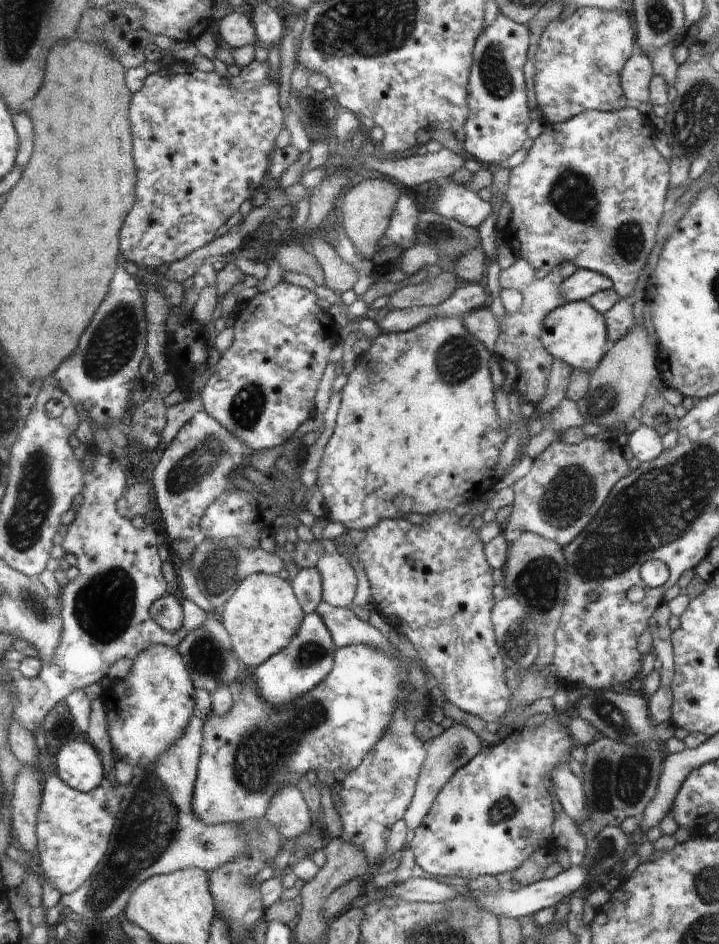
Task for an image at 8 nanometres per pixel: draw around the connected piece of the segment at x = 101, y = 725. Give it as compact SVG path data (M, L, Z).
M99 697L91 701L91 717L88 727L88 738L92 746L102 755L103 766L110 768L114 766L113 748L111 738L108 732L108 721L104 701Z

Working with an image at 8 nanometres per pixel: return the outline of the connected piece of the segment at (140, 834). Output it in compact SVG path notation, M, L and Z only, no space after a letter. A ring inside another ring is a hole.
M192 717L186 732L166 750L160 761L148 769L138 767L137 773L123 788L122 805L104 858L94 868L86 885L73 895L63 895L61 904L48 913L49 926L55 926L66 914L79 919L117 920L120 912L126 909L130 894L154 875L194 867L211 872L252 852L266 853L274 858L282 836L278 828L264 817L256 832L252 832L251 827L243 824L208 824L194 814L192 800L198 776L200 744L203 744L202 720Z

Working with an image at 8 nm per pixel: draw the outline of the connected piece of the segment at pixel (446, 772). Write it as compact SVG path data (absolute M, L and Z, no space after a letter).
M454 723L439 737L428 741L428 758L424 760L424 766L422 766L418 780L416 780L412 800L406 812L404 812L404 816L402 816L409 830L416 829L423 824L424 817L430 812L431 806L434 804L438 794L442 792L443 786L460 768L478 756L480 747L480 736L471 728L468 728L468 725L464 726L458 723Z

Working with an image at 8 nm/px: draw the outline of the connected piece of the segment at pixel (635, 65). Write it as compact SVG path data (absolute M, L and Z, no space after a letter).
M637 50L620 73L620 82L627 99L632 102L648 102L651 80L652 64L644 51Z

